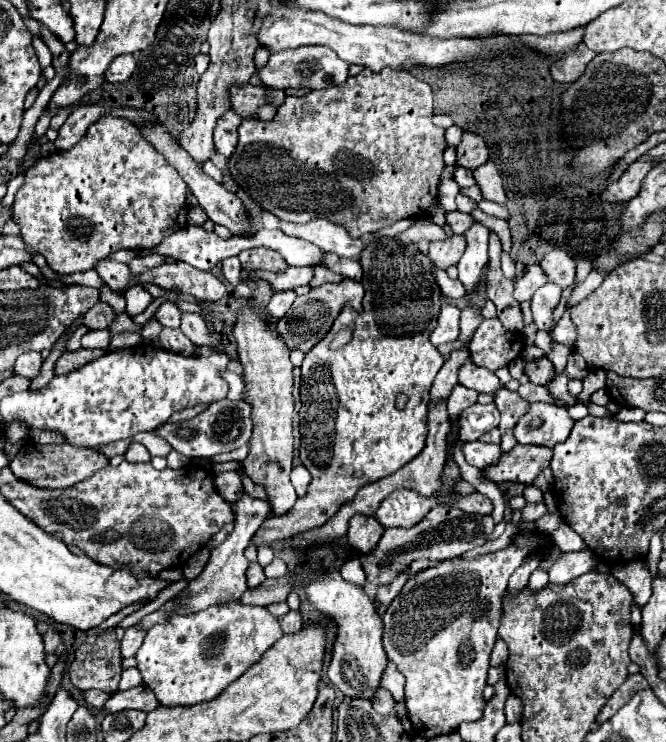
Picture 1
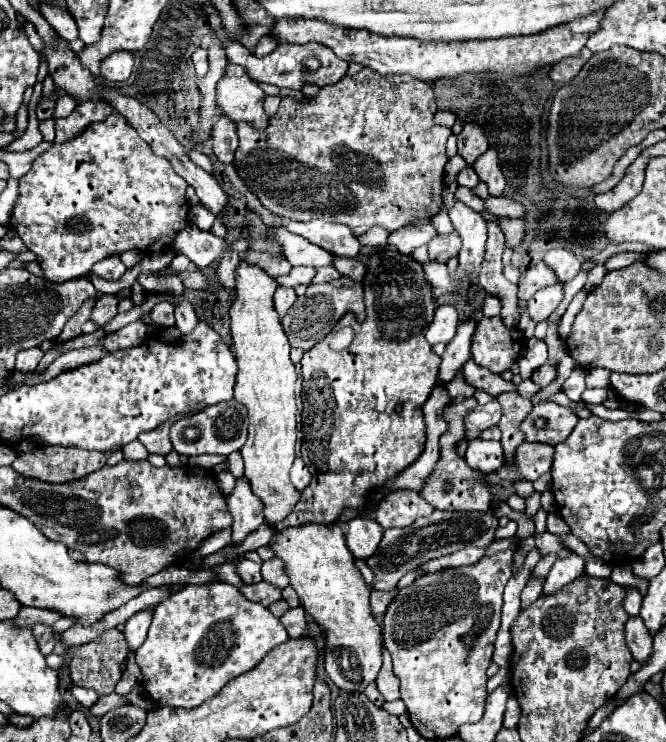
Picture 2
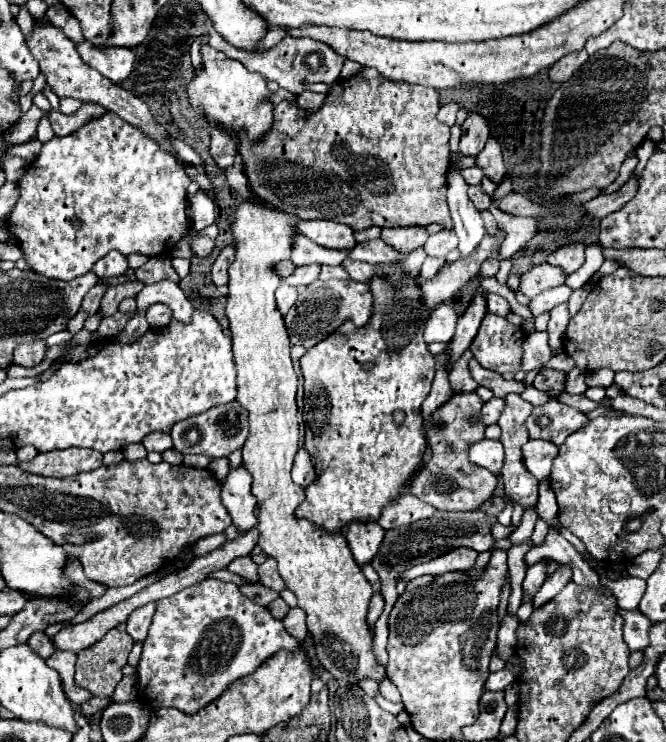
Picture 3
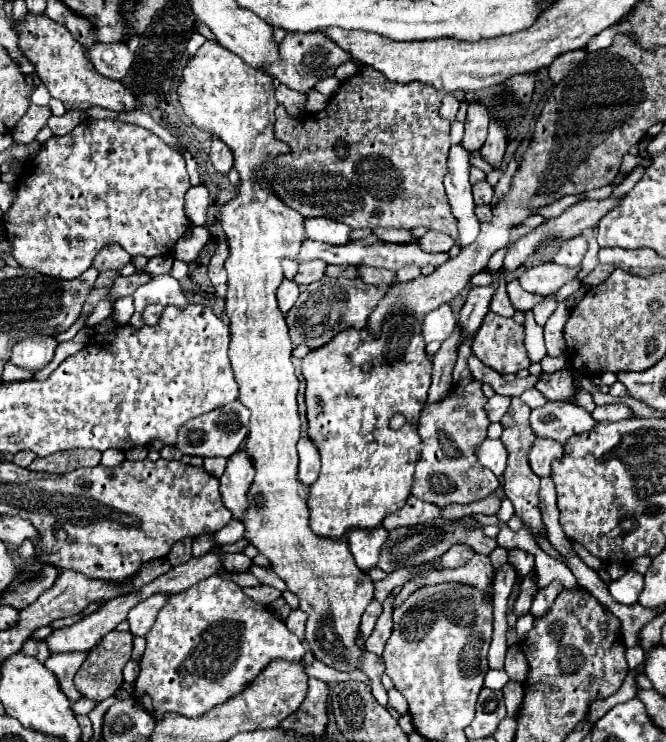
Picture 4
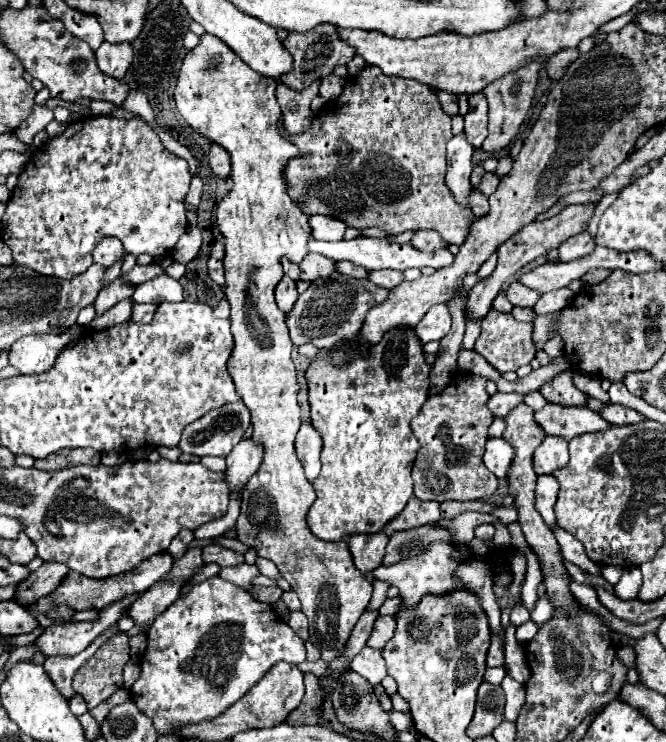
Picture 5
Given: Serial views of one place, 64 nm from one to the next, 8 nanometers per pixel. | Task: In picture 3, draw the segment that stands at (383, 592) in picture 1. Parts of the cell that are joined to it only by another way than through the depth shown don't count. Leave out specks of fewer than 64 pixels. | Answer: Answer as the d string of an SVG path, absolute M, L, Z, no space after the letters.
M374 592L374 596L370 598L370 608L368 608L368 624L374 626L374 622L382 614L382 610L384 610L384 598L380 592Z

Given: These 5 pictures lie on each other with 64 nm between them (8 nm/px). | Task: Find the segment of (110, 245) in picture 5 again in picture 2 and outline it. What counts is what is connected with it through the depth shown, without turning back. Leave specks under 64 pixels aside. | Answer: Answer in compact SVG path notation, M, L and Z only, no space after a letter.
M108 256L104 260L100 260L100 264L94 264L92 272L100 278L106 278L106 280L118 280L122 278L122 274L126 272L128 268L122 264L122 260L118 256Z

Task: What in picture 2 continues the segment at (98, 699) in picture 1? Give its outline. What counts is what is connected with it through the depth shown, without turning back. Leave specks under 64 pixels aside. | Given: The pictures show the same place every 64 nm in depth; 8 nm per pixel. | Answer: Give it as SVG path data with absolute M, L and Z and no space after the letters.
M72 686L70 692L72 692L74 698L76 698L82 706L86 706L86 708L92 708L92 704L96 704L96 700L100 698L98 692L90 692L90 690L86 690L86 688L78 688L78 686Z

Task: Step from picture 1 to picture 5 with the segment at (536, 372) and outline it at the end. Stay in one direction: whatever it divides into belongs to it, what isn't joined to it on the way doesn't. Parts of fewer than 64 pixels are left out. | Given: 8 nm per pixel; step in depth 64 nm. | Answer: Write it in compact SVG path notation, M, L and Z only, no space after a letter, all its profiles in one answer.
M564 370L564 372L560 372L560 376L554 376L552 380L548 380L548 384L544 384L540 388L540 392L548 402L562 404L562 406L584 406L586 398L588 398L584 392L580 392L572 384L572 374L568 370Z

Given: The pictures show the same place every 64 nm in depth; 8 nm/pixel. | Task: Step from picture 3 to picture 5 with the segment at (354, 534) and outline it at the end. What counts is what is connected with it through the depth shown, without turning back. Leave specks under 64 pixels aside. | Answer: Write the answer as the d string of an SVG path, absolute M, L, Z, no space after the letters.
M384 530L372 534L372 536L356 534L356 536L348 538L348 546L352 552L354 564L362 574L368 574L382 564L386 542L388 542L388 534Z

